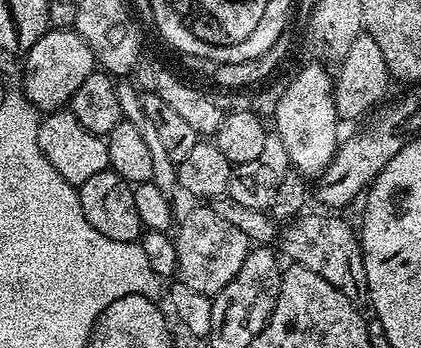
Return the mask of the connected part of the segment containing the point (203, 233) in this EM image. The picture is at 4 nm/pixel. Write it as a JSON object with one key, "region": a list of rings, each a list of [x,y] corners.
{"region":[[[196,211],[190,212],[187,223],[181,229],[181,234],[176,234],[177,243],[177,273],[179,279],[187,287],[200,293],[215,295],[239,275],[239,267],[243,267],[243,259],[251,248],[251,240],[239,229],[232,226],[224,219],[213,221],[211,225],[205,225],[203,215]]]}

